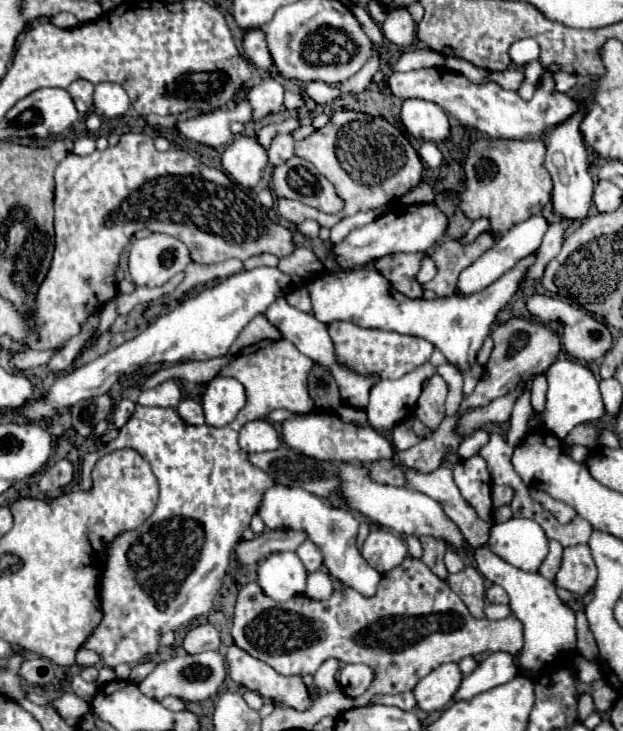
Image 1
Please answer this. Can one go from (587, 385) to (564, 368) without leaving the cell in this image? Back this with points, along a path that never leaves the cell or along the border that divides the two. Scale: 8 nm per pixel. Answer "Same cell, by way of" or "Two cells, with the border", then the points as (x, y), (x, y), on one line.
Same cell, by way of (579, 373)

